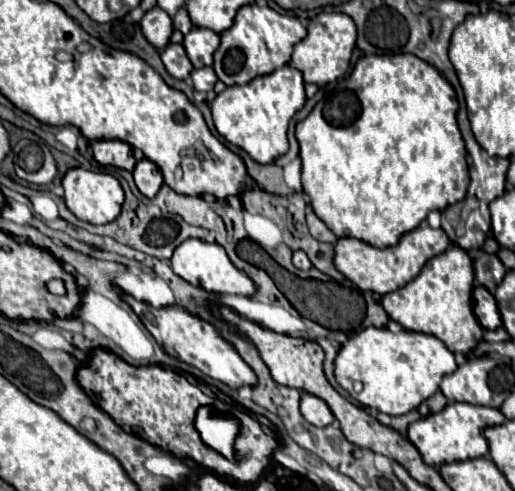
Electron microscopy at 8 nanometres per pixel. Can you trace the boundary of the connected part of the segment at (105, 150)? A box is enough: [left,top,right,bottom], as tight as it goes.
[92,140,134,172]

